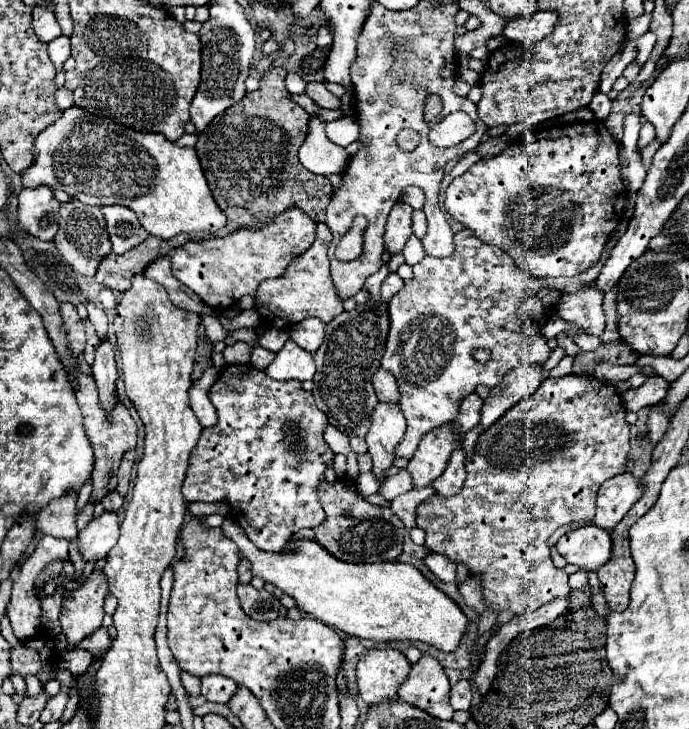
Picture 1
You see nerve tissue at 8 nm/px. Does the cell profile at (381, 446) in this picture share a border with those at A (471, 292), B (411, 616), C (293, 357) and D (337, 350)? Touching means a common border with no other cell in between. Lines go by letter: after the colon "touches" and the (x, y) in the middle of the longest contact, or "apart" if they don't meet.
A: touches (405, 429)
B: apart
C: apart
D: touches (370, 419)

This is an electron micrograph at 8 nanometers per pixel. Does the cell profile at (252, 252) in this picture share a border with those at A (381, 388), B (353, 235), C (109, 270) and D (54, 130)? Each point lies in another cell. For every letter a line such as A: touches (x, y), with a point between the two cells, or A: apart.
A: apart
B: apart
C: touches (177, 246)
D: touches (203, 239)

